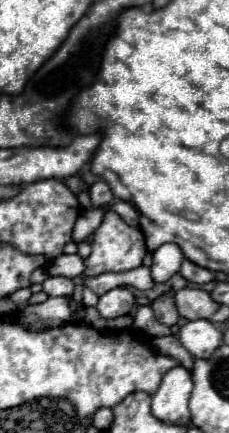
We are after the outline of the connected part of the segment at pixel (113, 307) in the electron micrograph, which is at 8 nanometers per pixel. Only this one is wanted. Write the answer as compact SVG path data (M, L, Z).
M114 288L100 296L96 310L102 318L118 318L130 314L134 308L134 294L128 288Z

